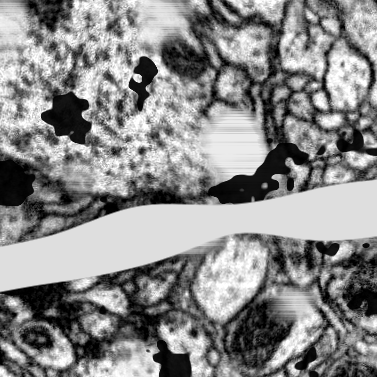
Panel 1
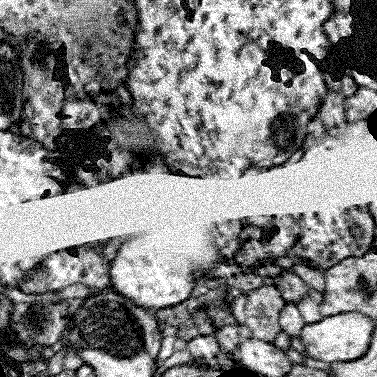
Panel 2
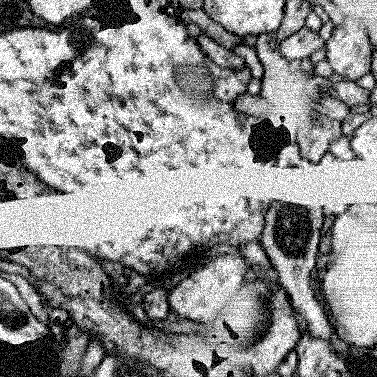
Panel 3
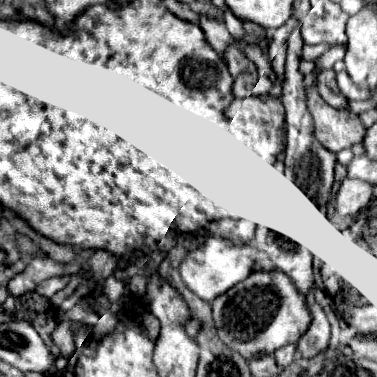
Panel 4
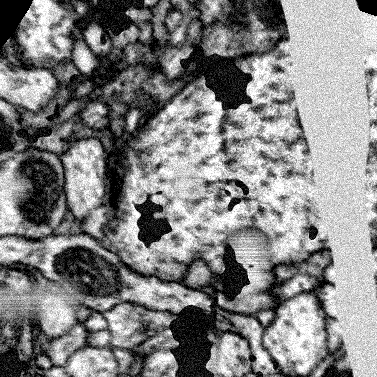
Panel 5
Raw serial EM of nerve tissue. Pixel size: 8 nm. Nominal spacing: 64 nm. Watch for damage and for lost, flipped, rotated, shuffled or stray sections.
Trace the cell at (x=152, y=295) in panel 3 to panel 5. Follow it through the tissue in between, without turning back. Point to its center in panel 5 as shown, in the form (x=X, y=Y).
(x=98, y=117)

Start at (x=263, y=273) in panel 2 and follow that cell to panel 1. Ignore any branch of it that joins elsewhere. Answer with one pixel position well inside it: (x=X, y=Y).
(x=281, y=93)

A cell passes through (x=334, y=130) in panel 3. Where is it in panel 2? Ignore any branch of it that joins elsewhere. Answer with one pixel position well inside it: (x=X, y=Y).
(x=261, y=307)

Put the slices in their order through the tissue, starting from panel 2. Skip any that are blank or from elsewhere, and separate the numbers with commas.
2, 1, 4, 5, 3

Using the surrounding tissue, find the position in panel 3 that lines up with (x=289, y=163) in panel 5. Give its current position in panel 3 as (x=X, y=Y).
(x=93, y=73)

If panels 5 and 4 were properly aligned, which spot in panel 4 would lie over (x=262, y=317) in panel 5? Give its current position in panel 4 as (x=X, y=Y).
(x=260, y=37)

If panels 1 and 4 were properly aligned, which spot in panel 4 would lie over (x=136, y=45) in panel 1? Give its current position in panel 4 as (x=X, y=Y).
(x=151, y=69)

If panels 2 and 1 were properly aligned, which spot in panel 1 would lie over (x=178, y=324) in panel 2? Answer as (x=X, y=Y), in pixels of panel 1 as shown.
(x=295, y=264)

